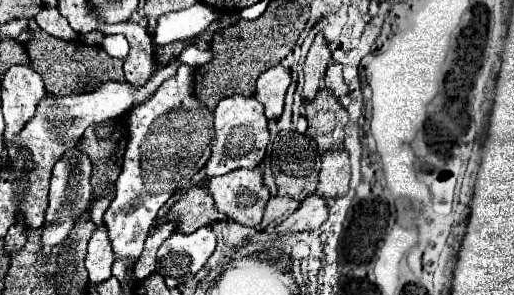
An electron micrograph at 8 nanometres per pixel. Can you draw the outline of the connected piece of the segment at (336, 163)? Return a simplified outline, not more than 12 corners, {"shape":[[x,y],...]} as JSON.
{"shape":[[346,149],[326,151],[316,193],[344,197],[350,185]]}

